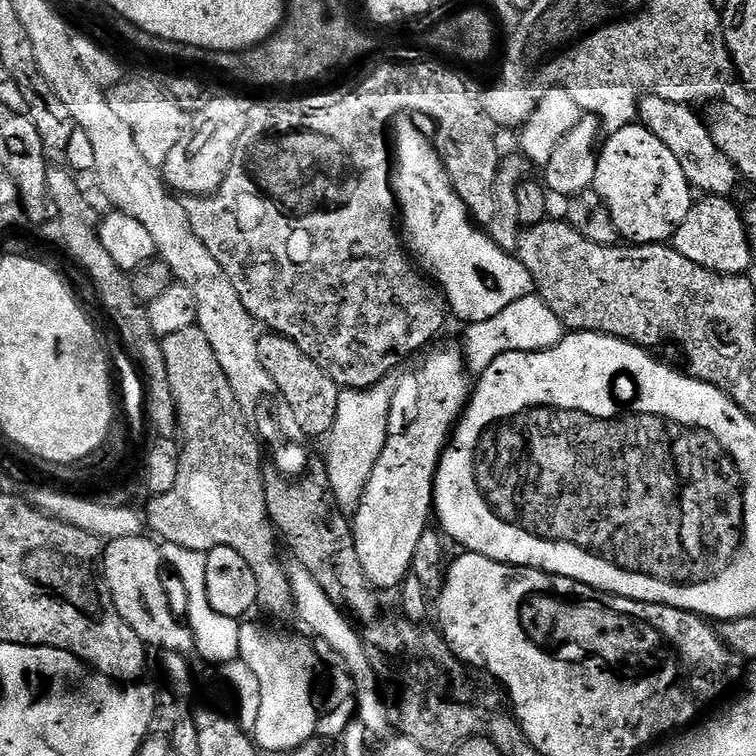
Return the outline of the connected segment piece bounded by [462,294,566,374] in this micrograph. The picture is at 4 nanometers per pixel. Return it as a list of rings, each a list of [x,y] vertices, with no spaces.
[[[533,294],[506,306],[502,314],[494,314],[486,322],[467,325],[468,333],[464,336],[462,359],[472,374],[485,372],[502,354],[511,352],[541,352],[554,347],[559,340],[564,339],[566,329],[564,323],[546,306],[539,295]]]

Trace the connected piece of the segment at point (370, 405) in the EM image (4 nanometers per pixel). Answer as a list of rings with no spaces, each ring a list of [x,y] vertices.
[[[387,383],[375,384],[373,388],[349,388],[340,393],[322,463],[326,466],[330,490],[341,513],[355,513],[362,502],[362,494],[366,494],[366,482],[370,482],[374,462],[378,462],[378,454],[382,454],[382,446],[386,446],[391,405],[392,393]]]

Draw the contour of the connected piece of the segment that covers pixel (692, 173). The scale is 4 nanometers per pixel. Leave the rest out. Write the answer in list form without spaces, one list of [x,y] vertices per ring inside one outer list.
[[[645,96],[640,102],[638,120],[650,130],[650,134],[654,134],[654,138],[658,138],[658,142],[662,142],[662,146],[666,146],[666,150],[670,150],[670,154],[674,154],[674,158],[678,158],[678,166],[682,166],[682,174],[686,174],[688,183],[697,193],[731,197],[733,195],[731,192],[735,190],[736,183],[741,183],[742,177],[735,165],[730,162],[730,158],[726,158],[726,154],[722,154],[722,150],[714,146],[714,138],[710,134],[705,117],[701,113],[699,116],[696,112],[699,111],[695,107],[686,104],[666,102],[664,98],[657,96]]]

